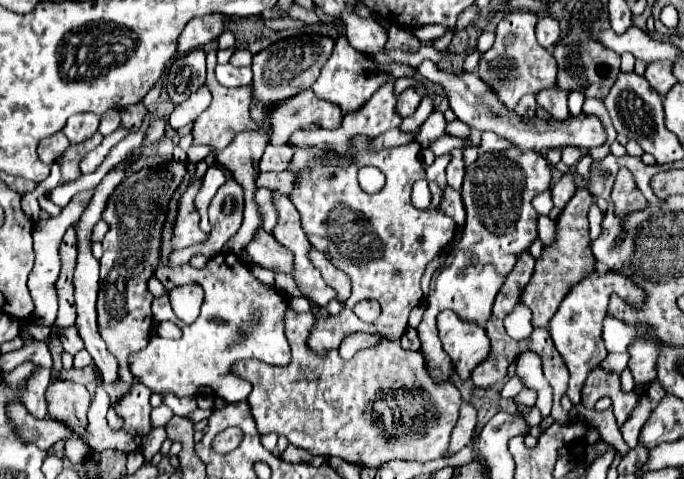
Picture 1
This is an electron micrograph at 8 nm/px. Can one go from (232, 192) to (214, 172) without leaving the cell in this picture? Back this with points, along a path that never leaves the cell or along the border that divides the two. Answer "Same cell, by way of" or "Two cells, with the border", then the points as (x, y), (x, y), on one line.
Two cells, with the border (208, 236), (212, 231), (208, 209), (214, 195), (216, 195), (218, 189), (227, 179)

